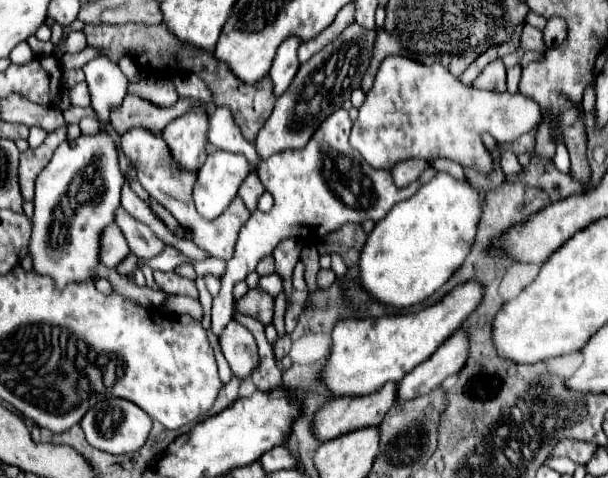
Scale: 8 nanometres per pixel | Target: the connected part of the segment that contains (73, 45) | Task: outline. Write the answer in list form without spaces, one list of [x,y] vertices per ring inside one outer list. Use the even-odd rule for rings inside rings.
[[[70,31],[66,43],[62,47],[56,47],[54,53],[56,53],[56,57],[62,57],[64,53],[78,53],[84,47],[86,47],[86,35],[82,31]]]

